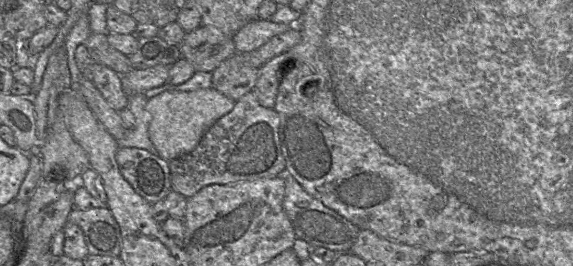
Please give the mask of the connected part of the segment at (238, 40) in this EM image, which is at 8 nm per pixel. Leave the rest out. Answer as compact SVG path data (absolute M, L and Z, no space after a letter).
M255 18L247 23L234 36L234 44L238 53L254 51L276 35L282 34L297 25L275 23L270 20Z

